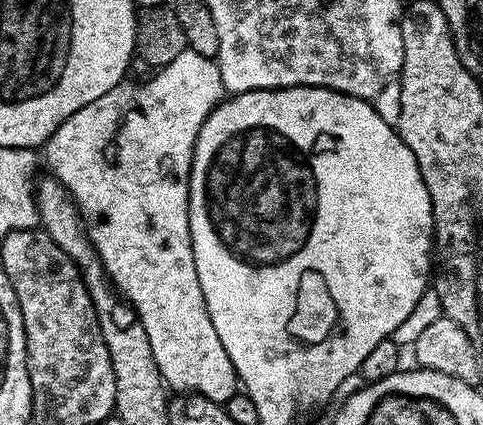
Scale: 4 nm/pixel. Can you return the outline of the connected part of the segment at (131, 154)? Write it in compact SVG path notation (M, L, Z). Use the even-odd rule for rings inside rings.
M187 47L183 50L183 54L179 54L179 58L175 58L165 68L156 69L148 78L133 82L137 84L129 84L130 82L117 84L111 90L107 90L103 98L95 98L91 106L83 106L83 110L75 110L75 114L71 114L71 118L67 118L67 122L63 122L63 126L59 126L59 130L55 130L55 134L51 134L51 138L43 146L43 160L44 163L45 160L49 163L48 171L56 176L59 183L69 191L74 204L81 211L85 231L88 232L89 240L95 246L106 276L109 277L114 289L132 304L143 330L147 330L147 342L151 342L151 350L159 366L161 379L174 393L205 396L208 400L214 400L216 404L223 406L239 391L239 381L231 358L227 358L227 350L223 350L223 342L219 342L221 332L215 332L217 324L213 324L213 312L209 312L209 296L205 296L205 284L201 284L201 272L195 272L197 244L193 246L193 183L189 181L199 130L205 119L215 111L226 95L226 77L221 76L221 72L223 73L222 65L214 57L195 54L195 50Z

